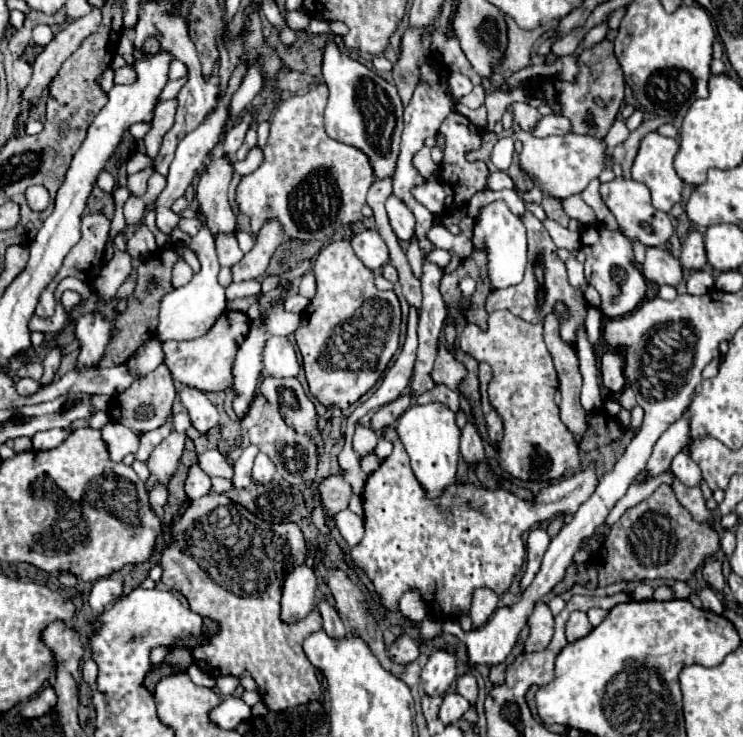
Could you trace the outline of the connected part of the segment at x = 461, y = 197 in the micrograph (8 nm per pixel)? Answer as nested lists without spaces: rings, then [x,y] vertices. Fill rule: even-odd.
[[[452,111],[440,131],[438,131],[444,141],[446,141],[446,149],[444,149],[444,161],[440,165],[440,181],[442,185],[446,187],[446,209],[458,209],[460,205],[466,205],[470,201],[470,197],[474,193],[478,193],[480,189],[486,187],[486,175],[488,175],[488,169],[486,169],[486,163],[484,161],[474,161],[470,163],[466,159],[466,153],[468,151],[476,151],[480,147],[480,129],[476,125],[470,123],[470,119],[466,119],[464,115]]]

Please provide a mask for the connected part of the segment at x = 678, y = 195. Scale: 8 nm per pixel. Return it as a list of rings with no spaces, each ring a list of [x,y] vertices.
[[[656,131],[654,133],[648,133],[642,141],[640,141],[640,147],[638,147],[638,155],[634,159],[634,165],[632,165],[632,179],[634,181],[640,181],[644,183],[650,193],[652,193],[652,203],[656,209],[660,211],[670,211],[670,207],[674,203],[678,203],[682,199],[682,179],[676,175],[674,171],[674,155],[678,153],[678,141],[676,139],[668,139],[668,137],[662,137],[658,135]]]

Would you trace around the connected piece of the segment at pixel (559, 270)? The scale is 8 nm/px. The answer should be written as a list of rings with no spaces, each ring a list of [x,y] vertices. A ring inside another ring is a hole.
[[[526,211],[522,215],[522,221],[526,225],[526,231],[528,231],[528,269],[526,269],[526,275],[522,279],[522,283],[518,283],[516,287],[508,287],[508,289],[494,289],[490,295],[488,295],[488,301],[486,301],[486,311],[492,313],[496,309],[508,309],[512,313],[516,313],[518,317],[530,321],[530,323],[540,323],[544,321],[544,317],[554,311],[554,305],[556,303],[564,303],[570,311],[570,315],[566,319],[560,321],[560,337],[568,343],[574,343],[576,341],[576,325],[580,325],[586,317],[586,301],[582,299],[580,293],[576,293],[570,283],[568,283],[568,277],[566,277],[566,265],[564,261],[558,257],[558,249],[552,241],[552,237],[548,235],[548,231],[544,229],[542,221],[538,221],[530,211]]]

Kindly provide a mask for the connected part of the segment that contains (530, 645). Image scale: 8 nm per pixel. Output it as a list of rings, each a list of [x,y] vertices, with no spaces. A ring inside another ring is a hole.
[[[538,601],[530,619],[528,619],[528,625],[530,625],[530,635],[526,639],[526,651],[544,651],[552,639],[552,633],[554,633],[554,615],[550,613],[548,605]]]

